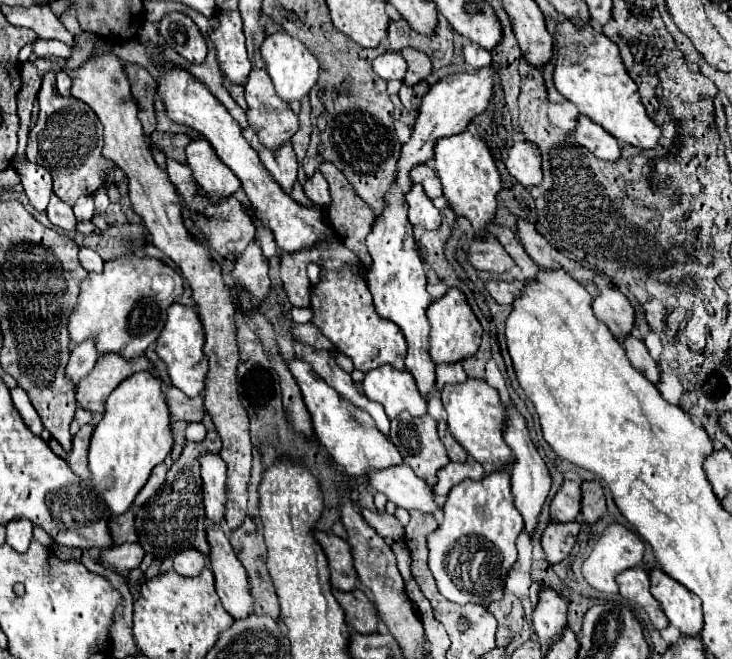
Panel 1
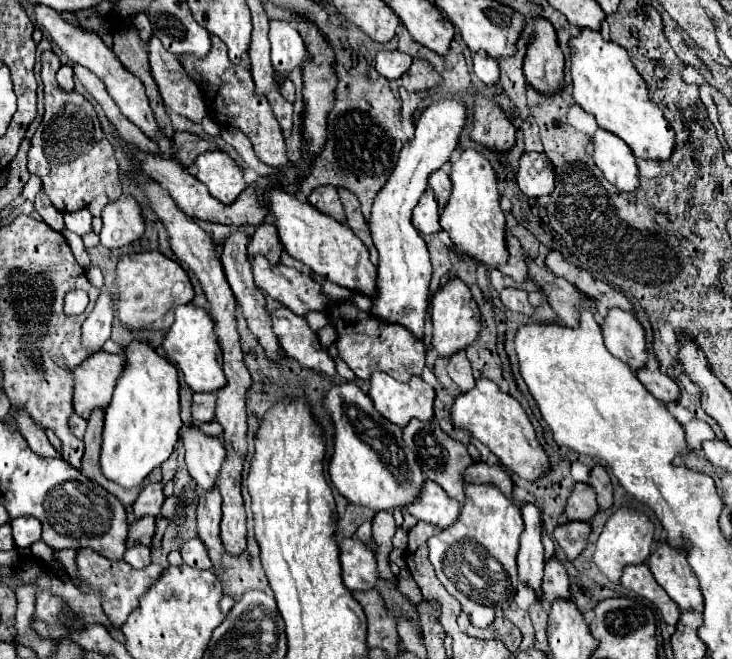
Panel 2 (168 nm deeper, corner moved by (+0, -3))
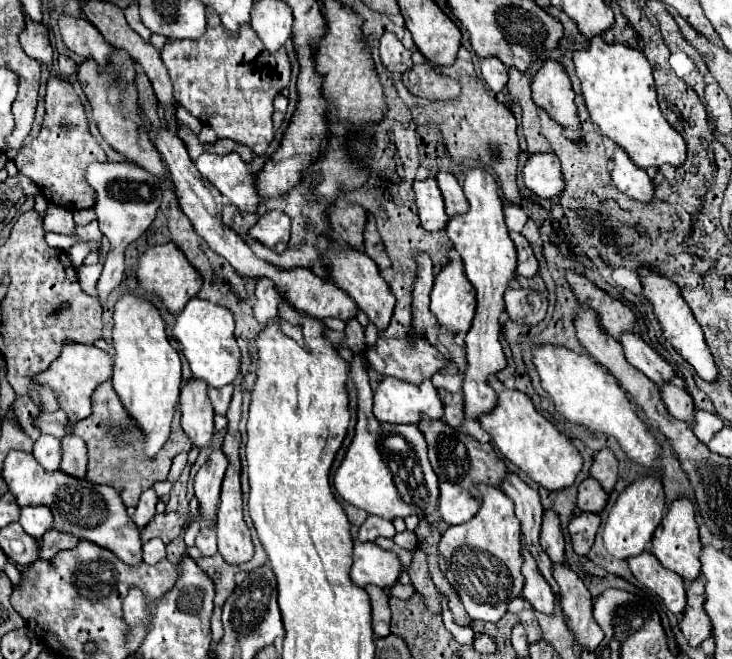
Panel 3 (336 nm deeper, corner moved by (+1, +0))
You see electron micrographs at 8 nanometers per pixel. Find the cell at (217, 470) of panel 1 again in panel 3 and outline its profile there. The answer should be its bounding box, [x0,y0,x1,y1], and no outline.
[179,379,213,447]

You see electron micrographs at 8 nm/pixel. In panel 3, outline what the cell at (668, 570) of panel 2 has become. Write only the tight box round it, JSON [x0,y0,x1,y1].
[653,495,701,583]

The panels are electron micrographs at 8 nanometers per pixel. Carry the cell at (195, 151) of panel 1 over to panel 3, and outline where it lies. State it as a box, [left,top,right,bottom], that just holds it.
[195,153,261,213]

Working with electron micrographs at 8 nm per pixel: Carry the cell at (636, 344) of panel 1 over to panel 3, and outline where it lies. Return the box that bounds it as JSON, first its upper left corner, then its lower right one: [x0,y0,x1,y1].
[661,383,695,425]

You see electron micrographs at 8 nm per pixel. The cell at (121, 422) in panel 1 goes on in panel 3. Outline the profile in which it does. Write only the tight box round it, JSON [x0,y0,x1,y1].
[113,291,181,457]

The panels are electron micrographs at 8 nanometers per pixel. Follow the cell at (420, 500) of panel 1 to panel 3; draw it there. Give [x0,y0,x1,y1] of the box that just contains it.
[437,481,479,525]

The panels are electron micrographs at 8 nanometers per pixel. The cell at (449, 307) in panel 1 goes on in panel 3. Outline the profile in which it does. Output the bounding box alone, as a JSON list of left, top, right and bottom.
[431,259,475,333]

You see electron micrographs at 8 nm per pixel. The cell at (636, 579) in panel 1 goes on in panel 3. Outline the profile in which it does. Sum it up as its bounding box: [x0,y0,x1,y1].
[629,551,685,615]

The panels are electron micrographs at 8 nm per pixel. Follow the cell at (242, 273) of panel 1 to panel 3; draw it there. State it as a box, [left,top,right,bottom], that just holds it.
[249,211,291,253]

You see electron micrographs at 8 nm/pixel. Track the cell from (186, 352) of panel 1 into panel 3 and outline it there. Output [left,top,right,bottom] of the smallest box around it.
[173,297,241,387]

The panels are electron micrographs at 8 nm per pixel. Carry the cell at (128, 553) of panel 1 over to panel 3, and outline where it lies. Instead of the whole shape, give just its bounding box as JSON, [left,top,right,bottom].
[143,539,165,565]

